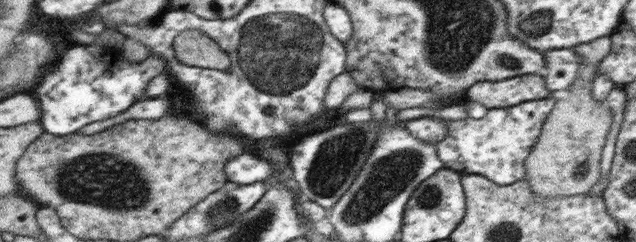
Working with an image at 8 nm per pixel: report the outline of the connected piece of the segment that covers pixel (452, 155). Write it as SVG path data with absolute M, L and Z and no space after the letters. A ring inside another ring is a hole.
M550 96L541 100L530 100L507 108L493 108L487 111L485 117L473 119L471 117L461 120L448 120L447 118L436 118L443 121L448 126L448 135L446 140L436 144L438 155L444 162L444 166L454 169L455 172L481 175L487 177L487 180L494 181L495 184L507 186L523 178L528 177L528 159L538 142L539 135L542 135L542 126L549 118L549 114L554 110L557 100Z

